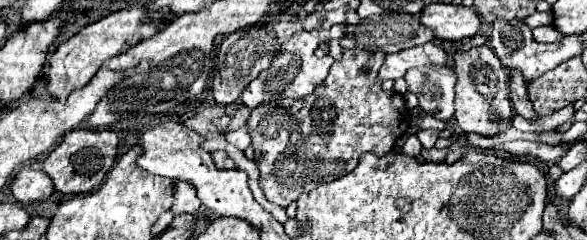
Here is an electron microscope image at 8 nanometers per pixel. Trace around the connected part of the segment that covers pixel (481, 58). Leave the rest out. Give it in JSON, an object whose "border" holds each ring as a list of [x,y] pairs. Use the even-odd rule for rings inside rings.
{"border":[[[486,44],[480,48],[472,48],[470,52],[454,54],[454,70],[458,76],[456,82],[456,112],[454,120],[464,132],[476,132],[480,136],[496,136],[506,132],[512,126],[512,104],[510,104],[510,88],[508,88],[508,72],[502,62],[496,58],[492,48]]]}

